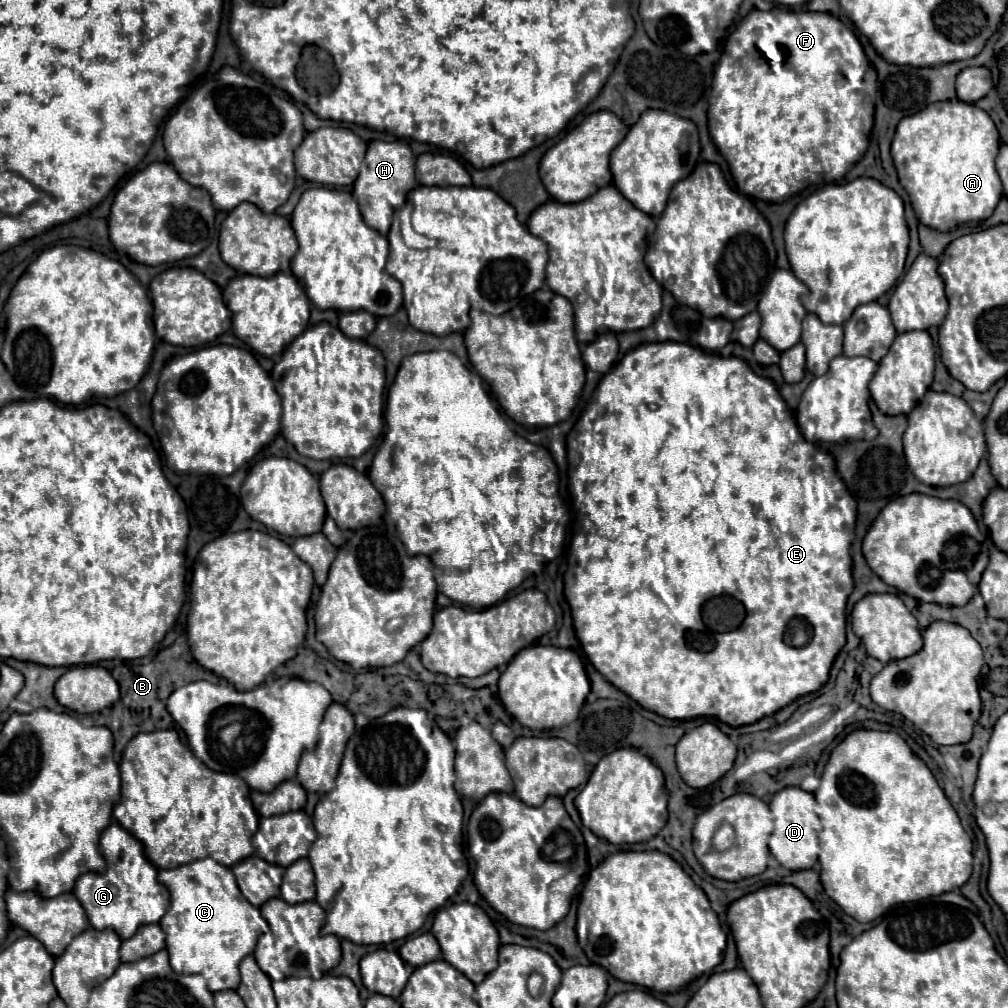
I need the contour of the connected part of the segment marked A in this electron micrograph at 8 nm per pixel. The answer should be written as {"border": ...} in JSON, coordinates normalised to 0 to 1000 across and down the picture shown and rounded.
{"border":[[[927,101],[895,117],[885,139],[885,159],[911,218],[935,230],[946,228],[954,220],[978,218],[994,196],[994,181],[986,167],[990,147],[990,129],[968,103]]]}

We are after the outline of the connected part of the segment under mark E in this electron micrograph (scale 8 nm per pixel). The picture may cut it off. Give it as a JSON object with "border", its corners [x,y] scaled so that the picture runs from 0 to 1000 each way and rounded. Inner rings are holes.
{"border":[[[647,339],[625,347],[595,377],[593,385],[589,387],[589,399],[584,403],[590,403],[593,407],[588,421],[571,421],[565,427],[563,438],[563,484],[567,504],[577,510],[577,526],[565,540],[563,563],[560,569],[560,589],[567,603],[571,631],[589,663],[637,702],[647,704],[659,712],[685,714],[690,710],[710,710],[728,722],[748,718],[758,710],[766,710],[792,690],[815,683],[821,675],[829,649],[839,639],[837,605],[839,595],[847,583],[843,543],[847,536],[850,500],[836,476],[833,476],[827,454],[796,433],[768,379],[750,373],[744,363],[730,353],[716,355],[714,351],[694,347],[681,339]]]}

